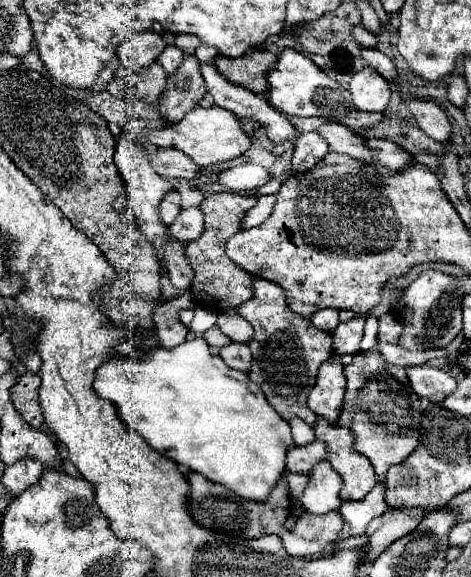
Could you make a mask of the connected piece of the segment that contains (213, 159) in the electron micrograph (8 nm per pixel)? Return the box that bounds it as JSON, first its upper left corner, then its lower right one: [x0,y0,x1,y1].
[146,107,252,167]

